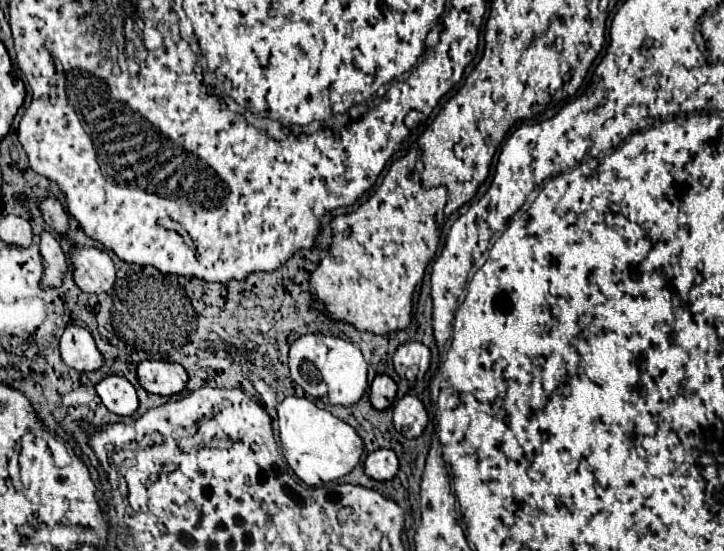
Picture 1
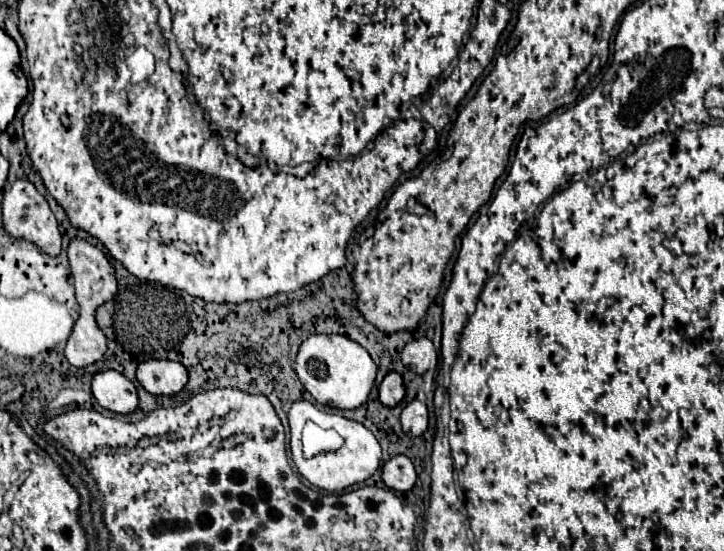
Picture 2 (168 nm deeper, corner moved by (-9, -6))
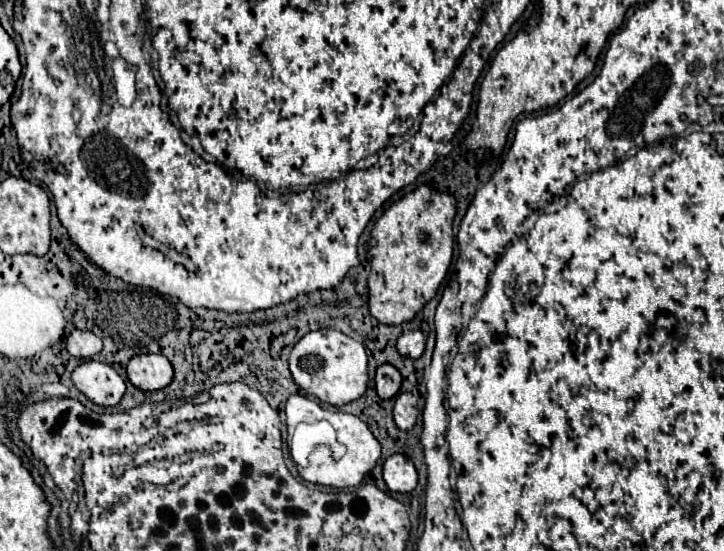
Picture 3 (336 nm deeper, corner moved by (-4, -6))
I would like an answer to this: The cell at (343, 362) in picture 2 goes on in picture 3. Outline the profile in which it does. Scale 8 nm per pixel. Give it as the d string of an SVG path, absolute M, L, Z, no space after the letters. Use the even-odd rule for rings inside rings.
M336 330L308 332L290 354L290 372L294 382L308 394L332 406L344 406L358 400L368 386L368 356L364 346Z

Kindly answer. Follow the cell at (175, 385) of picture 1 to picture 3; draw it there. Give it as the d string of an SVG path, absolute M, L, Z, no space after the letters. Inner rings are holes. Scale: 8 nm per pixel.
M142 354L128 362L128 378L140 390L164 390L172 378L172 364L162 354Z

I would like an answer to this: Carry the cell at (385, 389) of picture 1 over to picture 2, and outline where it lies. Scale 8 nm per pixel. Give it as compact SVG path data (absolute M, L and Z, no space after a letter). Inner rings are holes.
M389 372L389 374L383 378L381 386L379 386L379 400L381 400L385 406L393 408L393 406L397 406L397 404L401 402L403 396L405 396L405 386L403 386L401 376L399 376L397 372Z

